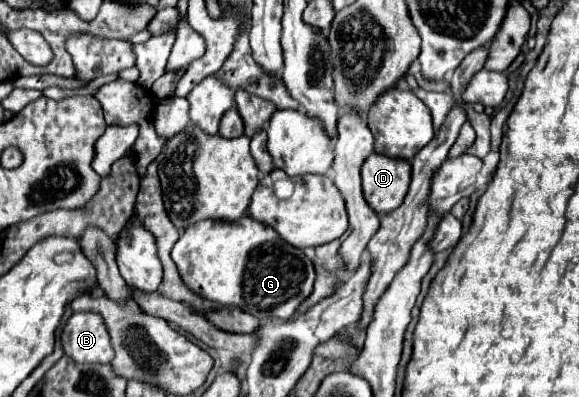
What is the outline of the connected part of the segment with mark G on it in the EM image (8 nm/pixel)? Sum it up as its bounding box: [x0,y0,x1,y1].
[171,214,315,320]

